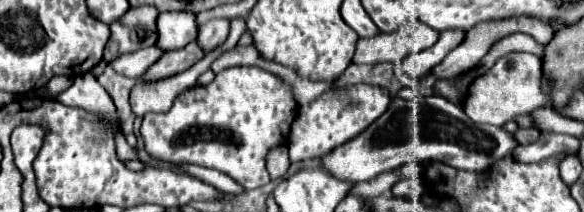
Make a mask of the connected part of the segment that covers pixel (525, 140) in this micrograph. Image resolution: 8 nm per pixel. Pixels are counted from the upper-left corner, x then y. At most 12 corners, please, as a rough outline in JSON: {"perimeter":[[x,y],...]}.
{"perimeter":[[519,129],[515,133],[521,145],[539,139],[537,129]]}

